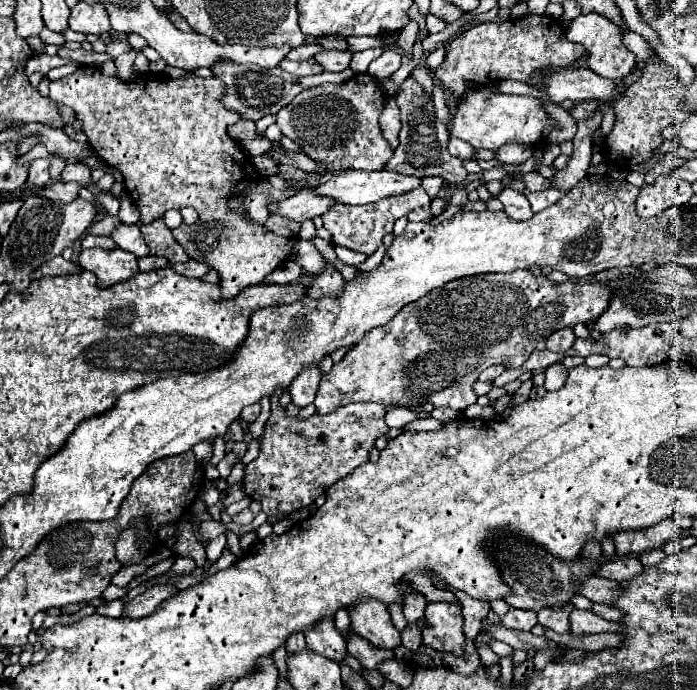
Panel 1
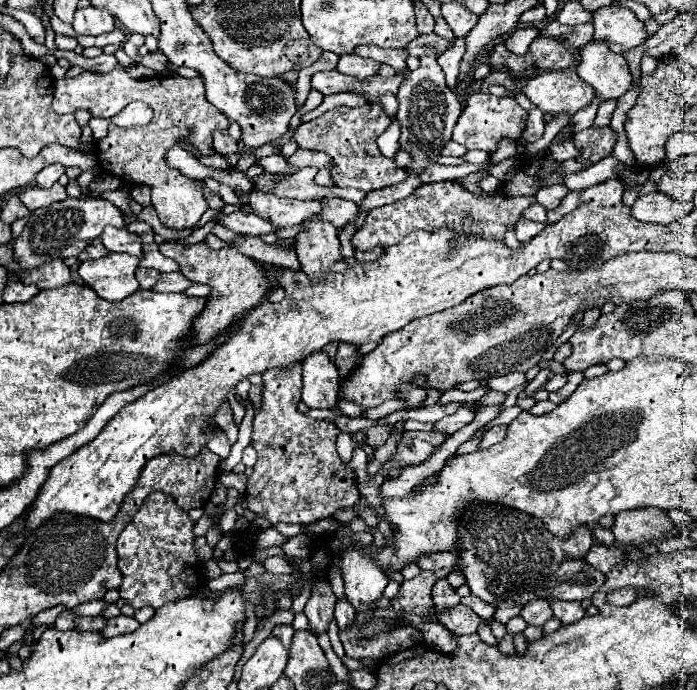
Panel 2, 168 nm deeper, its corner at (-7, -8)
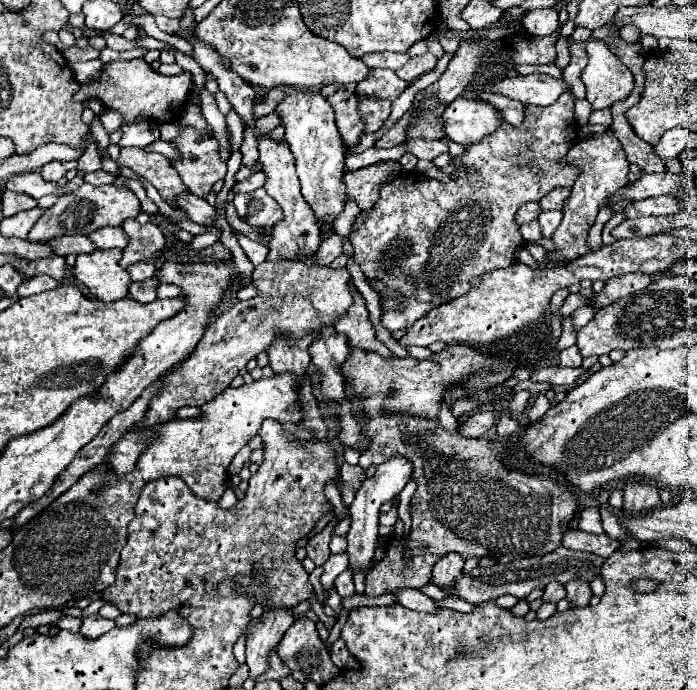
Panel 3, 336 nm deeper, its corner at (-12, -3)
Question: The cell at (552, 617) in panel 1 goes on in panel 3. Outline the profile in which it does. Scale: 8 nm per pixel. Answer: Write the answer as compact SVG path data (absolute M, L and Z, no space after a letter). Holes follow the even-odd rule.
M572 579L566 583L566 599L576 605L576 607L586 607L590 603L590 597L592 597L592 589L590 589L590 583L586 581L580 581L580 579Z

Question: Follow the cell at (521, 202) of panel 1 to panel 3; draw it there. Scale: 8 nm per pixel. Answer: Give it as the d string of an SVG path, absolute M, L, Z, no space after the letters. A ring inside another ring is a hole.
M536 219L530 221L530 223L524 223L520 227L520 233L522 233L524 241L538 241L538 239L542 239L542 231L540 231L540 225L538 225Z

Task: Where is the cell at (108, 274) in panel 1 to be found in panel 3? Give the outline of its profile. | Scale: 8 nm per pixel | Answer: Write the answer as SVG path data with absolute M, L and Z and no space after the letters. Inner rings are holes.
M94 249L92 253L82 253L76 257L72 273L96 299L118 301L128 295L128 285L132 283L128 271L118 265L120 257L120 249Z

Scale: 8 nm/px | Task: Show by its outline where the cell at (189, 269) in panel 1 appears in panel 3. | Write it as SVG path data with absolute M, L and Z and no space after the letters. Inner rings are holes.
M152 277L152 279L146 279L146 281L140 281L140 283L130 283L128 287L128 297L138 301L138 303L152 303L156 299L156 287L160 283Z

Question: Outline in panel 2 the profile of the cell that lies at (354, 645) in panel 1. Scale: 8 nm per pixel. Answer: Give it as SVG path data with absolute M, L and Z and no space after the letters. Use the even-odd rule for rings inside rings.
M339 600L337 606L335 606L335 620L337 620L337 626L339 630L345 630L347 626L353 624L355 620L355 610L351 608L351 604L347 600Z

